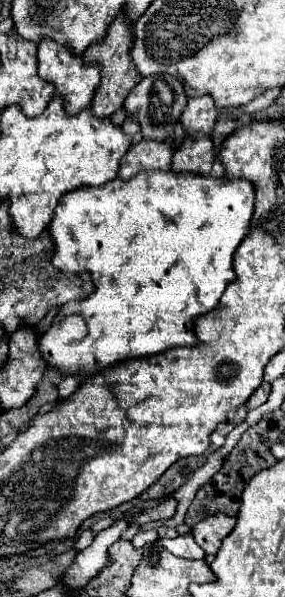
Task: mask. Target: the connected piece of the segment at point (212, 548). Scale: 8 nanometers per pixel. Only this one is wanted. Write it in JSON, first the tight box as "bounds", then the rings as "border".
{"bounds":[192,514,234,554],"border":[[[214,514],[192,526],[192,536],[206,554],[216,554],[222,546],[222,540],[232,532],[234,524],[234,518],[226,514]]]}

